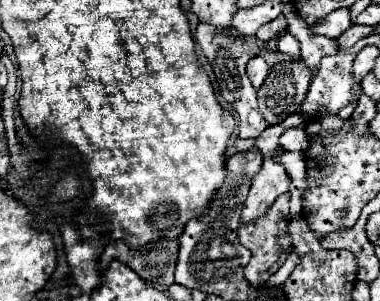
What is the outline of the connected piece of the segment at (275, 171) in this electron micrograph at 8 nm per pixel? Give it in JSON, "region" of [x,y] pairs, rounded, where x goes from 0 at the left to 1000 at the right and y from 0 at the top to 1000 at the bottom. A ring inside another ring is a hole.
{"region":[[[711,472],[684,498],[695,512],[695,545],[689,565],[663,591],[658,645],[637,691],[637,738],[679,731],[711,691],[711,678],[763,625],[763,585],[753,578],[747,551],[716,532],[716,518],[726,512],[726,485]]]}

